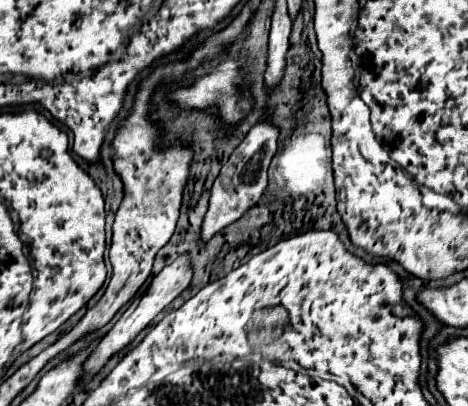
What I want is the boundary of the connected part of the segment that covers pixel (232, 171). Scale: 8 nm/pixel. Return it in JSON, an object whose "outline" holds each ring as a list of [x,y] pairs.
{"outline":[[[269,123],[255,125],[249,135],[243,139],[243,143],[231,153],[229,161],[221,167],[221,173],[211,189],[209,199],[209,211],[205,215],[203,227],[201,227],[201,241],[207,243],[211,237],[215,237],[219,231],[223,231],[227,225],[235,223],[249,207],[253,207],[263,189],[267,187],[267,167],[271,163],[271,157],[277,151],[277,135],[279,131]]]}

